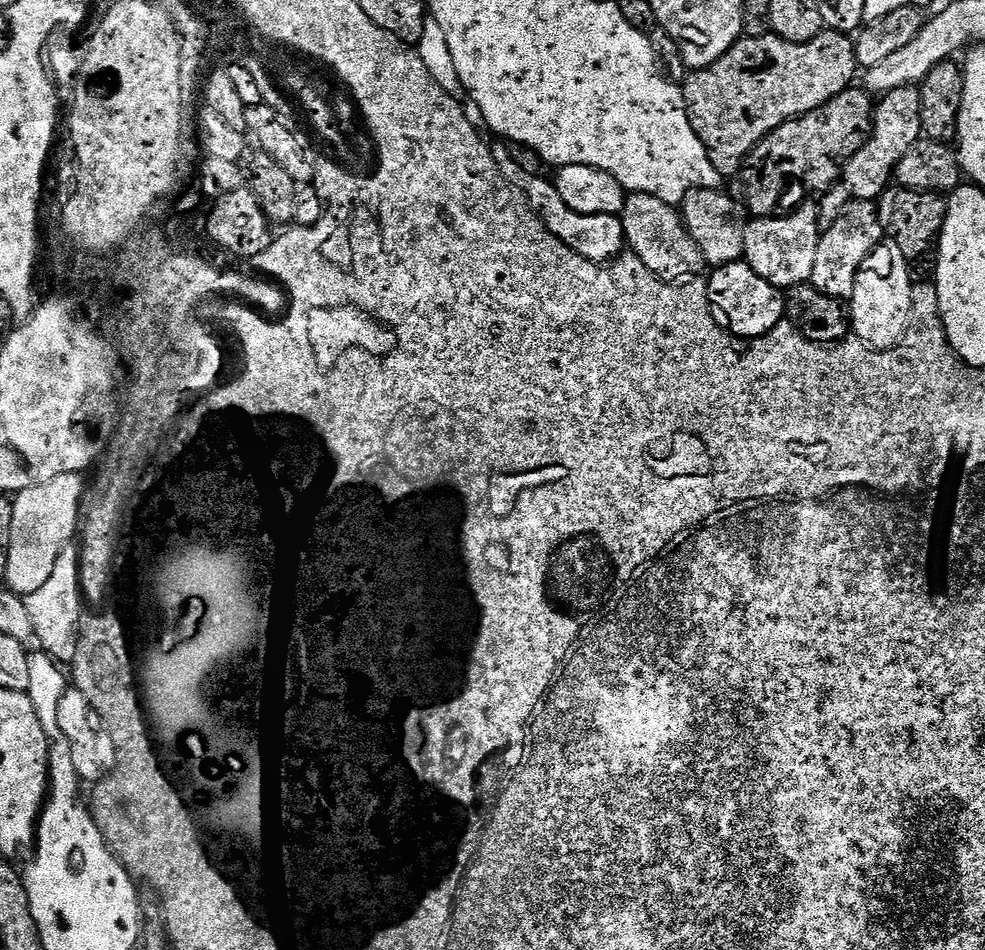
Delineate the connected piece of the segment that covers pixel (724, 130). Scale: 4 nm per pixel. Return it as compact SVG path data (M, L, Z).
M825 30L818 34L818 38L814 38L805 44L786 42L781 36L777 36L775 34L769 34L766 36L750 36L737 40L736 45L732 47L732 49L729 50L725 56L718 58L710 66L689 71L682 84L684 105L688 111L690 126L694 126L694 134L698 134L698 138L706 146L710 162L714 162L714 170L718 170L718 174L722 178L728 178L728 176L735 177L737 173L739 173L744 161L751 157L752 151L755 150L756 146L767 138L773 130L775 130L778 126L785 124L786 121L792 120L795 116L804 116L808 112L815 112L816 109L823 106L826 102L830 102L838 94L845 92L853 81L855 81L852 79L855 78L856 72L858 76L856 46L853 37L843 32Z

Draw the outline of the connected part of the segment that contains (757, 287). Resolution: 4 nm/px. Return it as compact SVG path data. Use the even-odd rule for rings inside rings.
M746 262L722 264L713 276L707 277L708 301L712 317L722 328L728 329L733 337L764 336L779 326L786 316L786 300L781 289L775 288L766 278L758 278Z

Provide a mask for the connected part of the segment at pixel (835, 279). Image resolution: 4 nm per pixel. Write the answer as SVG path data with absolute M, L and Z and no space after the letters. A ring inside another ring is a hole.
M857 200L848 205L834 226L822 232L818 242L818 254L814 257L814 274L811 285L822 294L835 300L851 301L854 282L860 273L862 262L885 239L880 221L879 207L871 200Z

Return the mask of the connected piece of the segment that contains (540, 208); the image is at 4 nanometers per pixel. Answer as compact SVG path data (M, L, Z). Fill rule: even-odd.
M500 142L492 148L492 156L500 167L500 173L512 184L512 187L519 190L528 205L540 215L541 220L547 226L549 232L553 232L563 244L570 246L582 258L593 260L595 264L606 264L616 259L621 252L625 251L624 227L620 216L610 214L578 214L562 202L562 194L558 194L555 183L549 182L544 176L531 176L514 162L511 147L507 143Z

